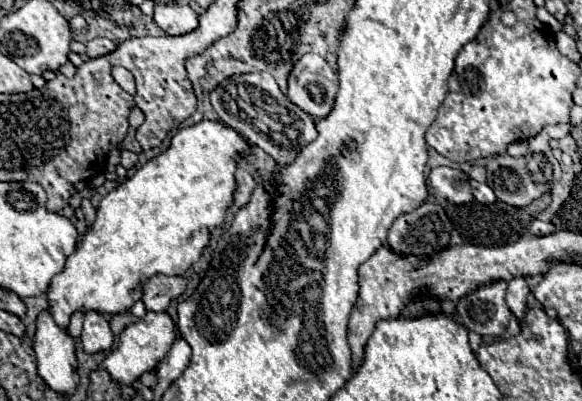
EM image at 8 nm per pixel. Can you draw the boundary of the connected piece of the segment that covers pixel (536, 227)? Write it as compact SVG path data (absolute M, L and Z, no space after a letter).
M532 220L532 222L530 222L530 232L532 232L532 234L542 236L542 234L552 234L552 232L558 232L558 228L556 228L554 224L550 224L550 222Z

